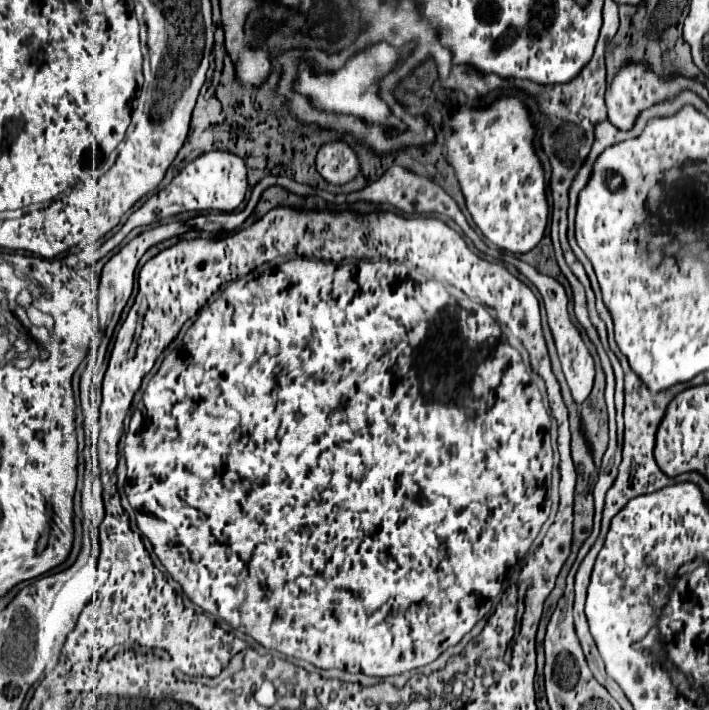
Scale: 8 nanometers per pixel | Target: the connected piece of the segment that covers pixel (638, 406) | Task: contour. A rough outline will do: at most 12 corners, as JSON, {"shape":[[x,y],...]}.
{"shape":[[624,370],[624,446],[606,492],[602,522],[640,494],[674,484],[654,460],[654,438],[670,400]]}

